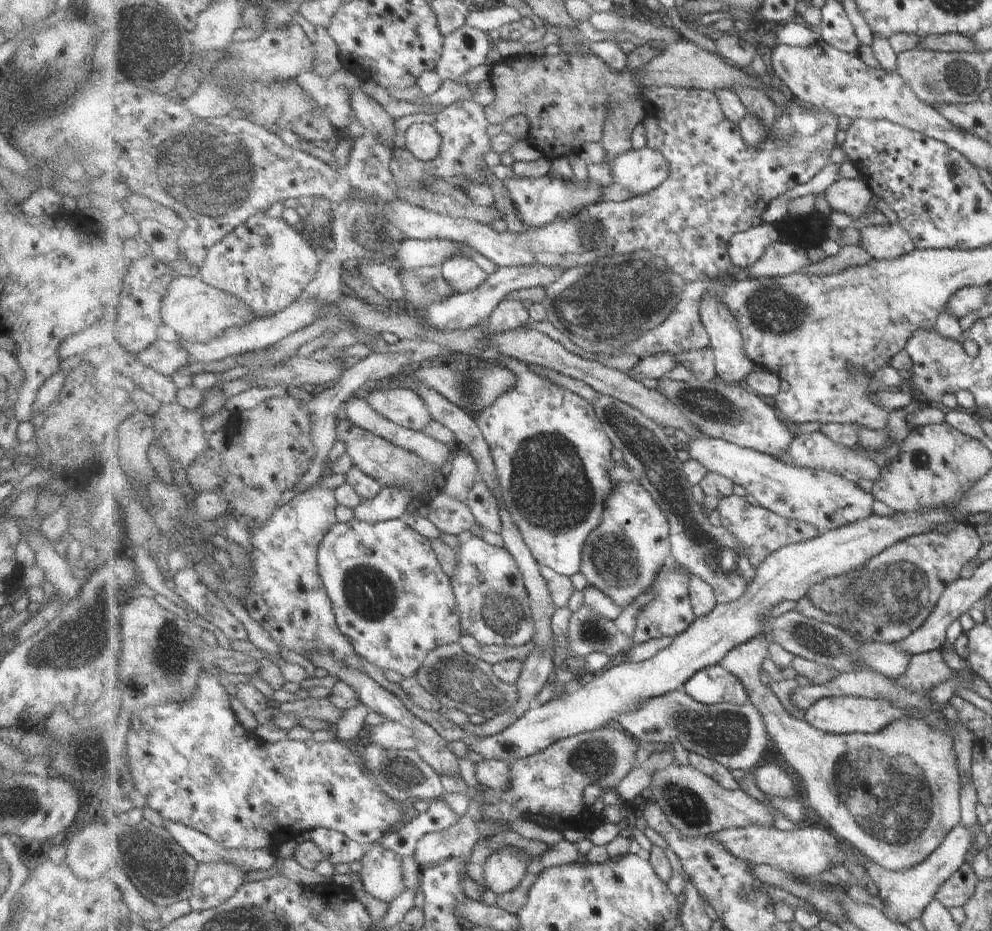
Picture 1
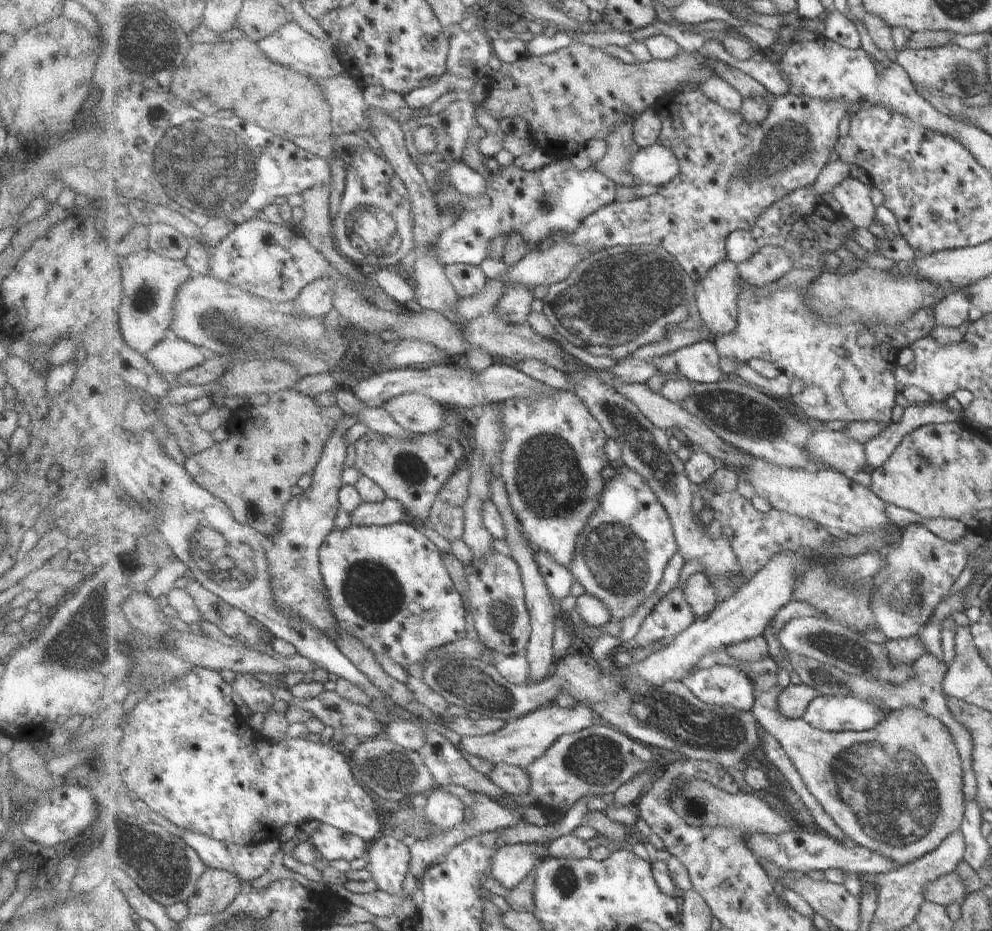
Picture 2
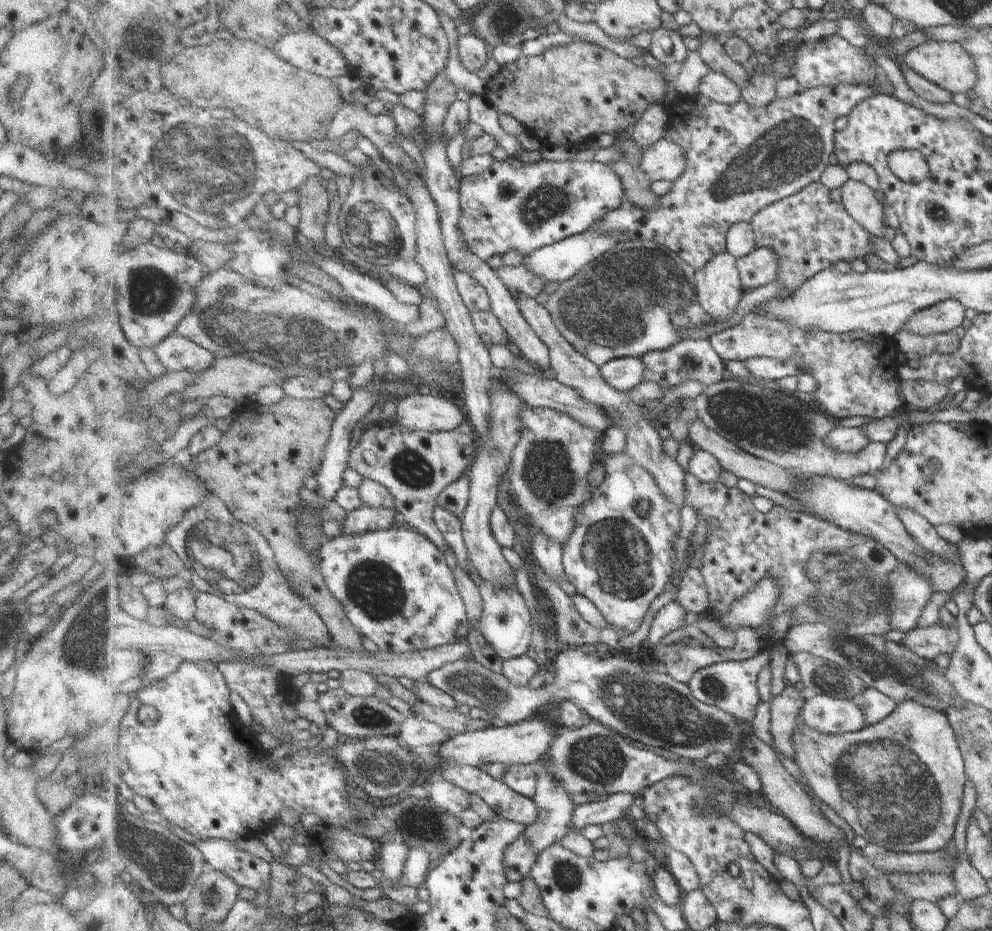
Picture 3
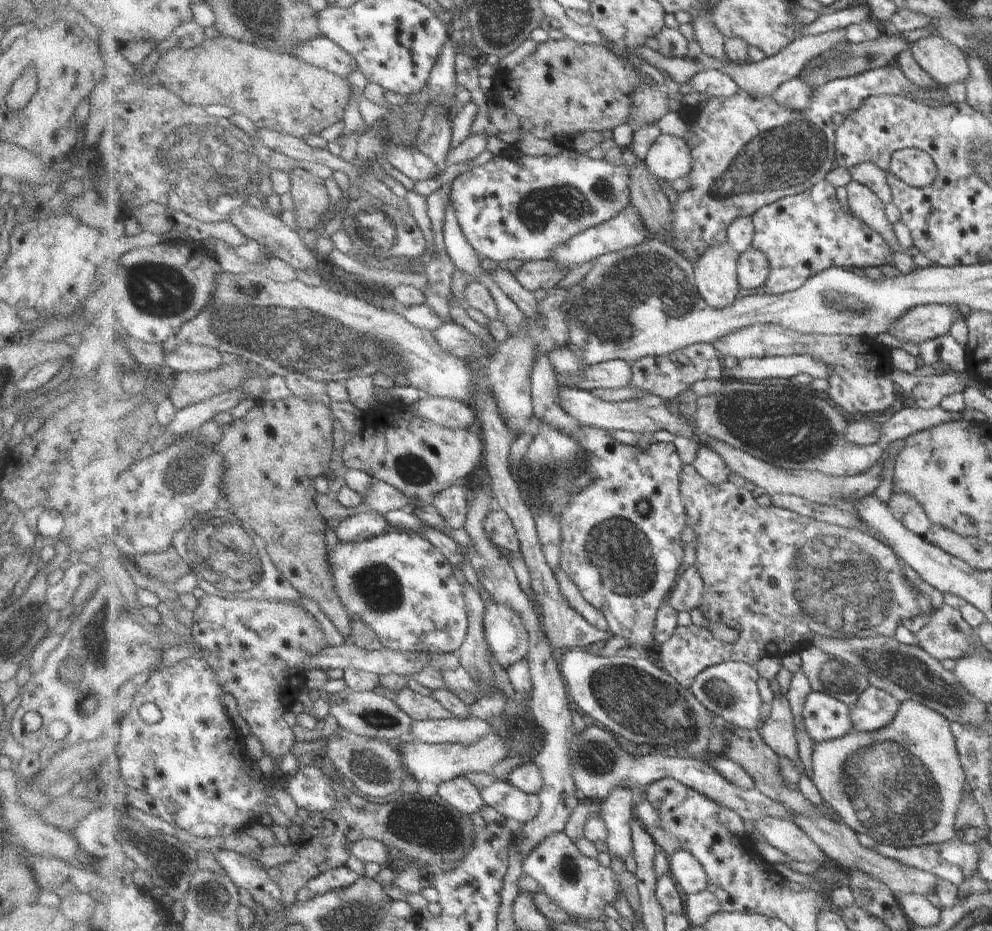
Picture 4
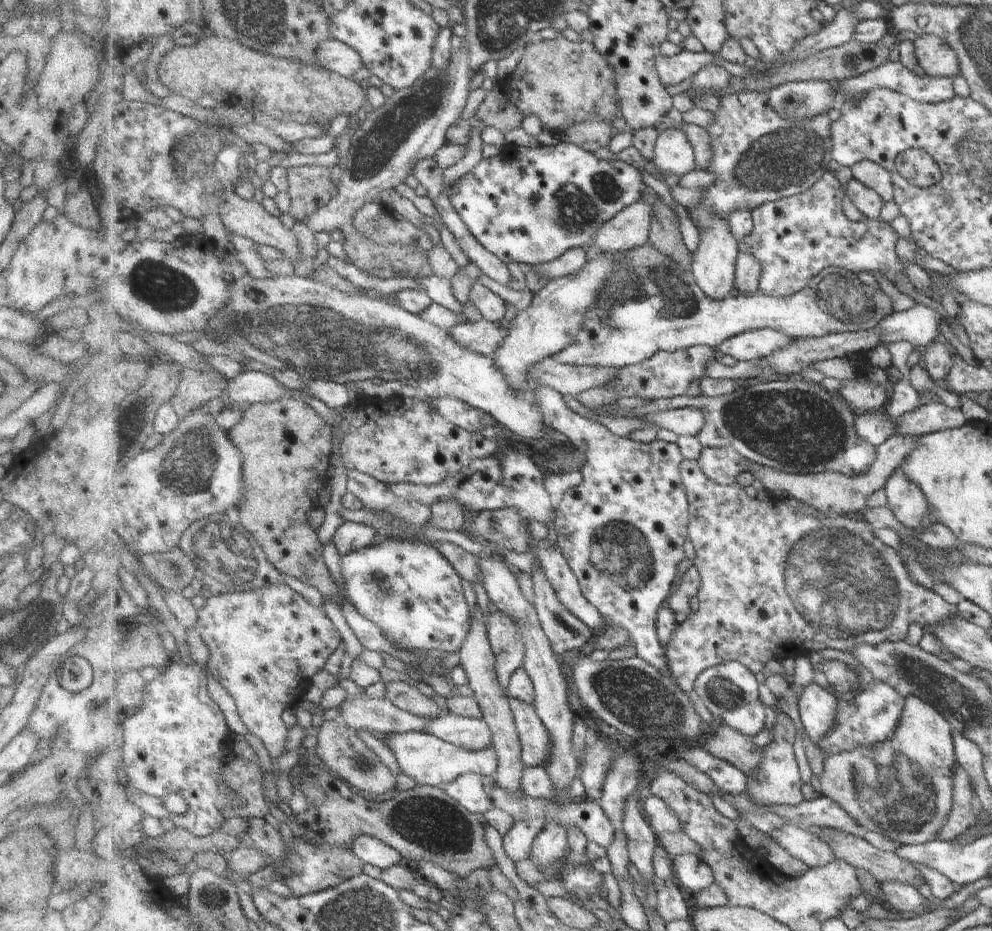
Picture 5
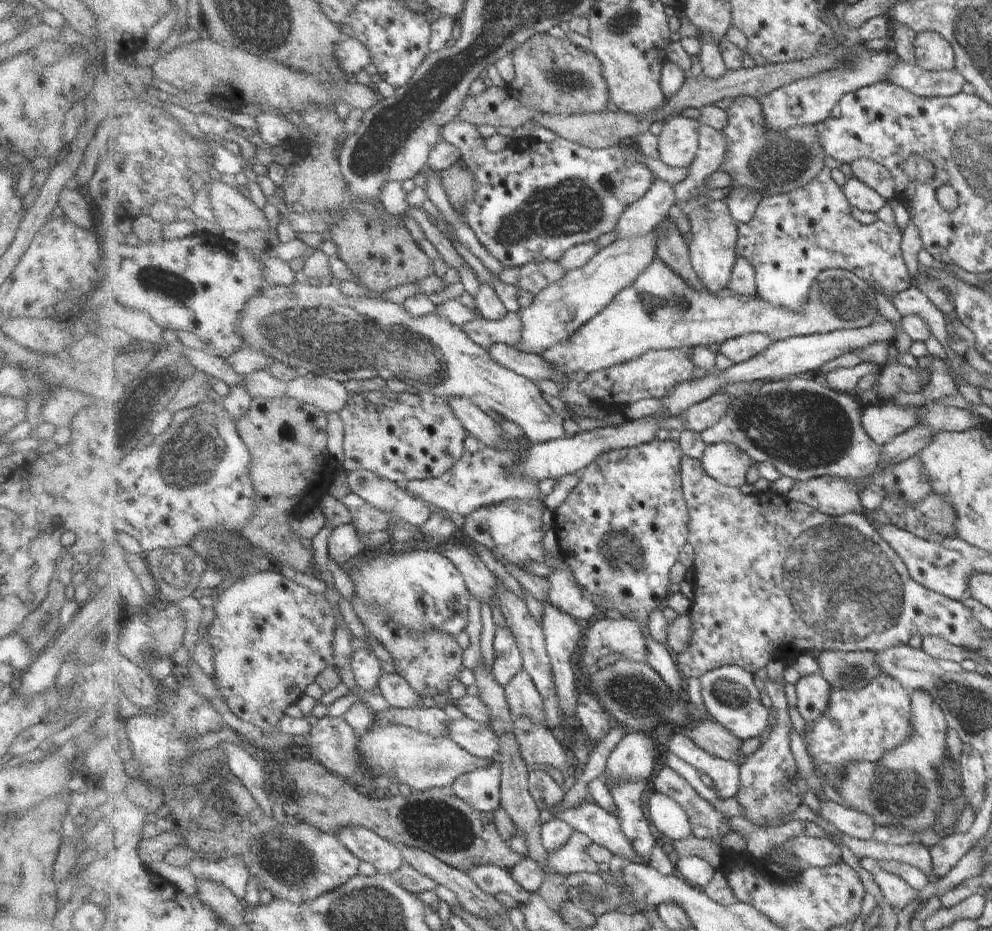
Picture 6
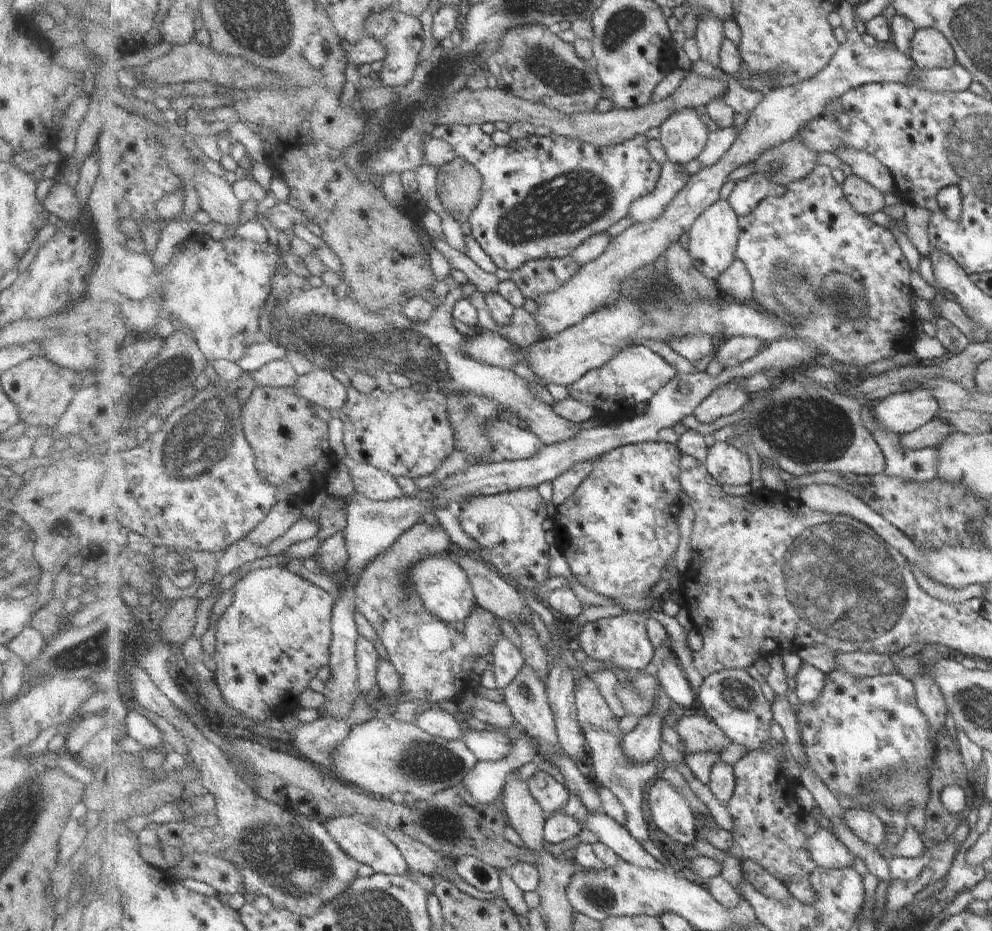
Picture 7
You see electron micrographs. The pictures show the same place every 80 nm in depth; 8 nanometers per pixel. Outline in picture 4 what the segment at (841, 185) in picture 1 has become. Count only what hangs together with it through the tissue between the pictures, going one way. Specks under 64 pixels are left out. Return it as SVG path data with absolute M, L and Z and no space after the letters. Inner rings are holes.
M851 180L845 187L848 196L848 210L865 224L888 238L894 252L900 252L901 246L897 241L897 236L895 236L893 223L889 222L887 216L885 216L885 203L883 200L871 188L860 182Z

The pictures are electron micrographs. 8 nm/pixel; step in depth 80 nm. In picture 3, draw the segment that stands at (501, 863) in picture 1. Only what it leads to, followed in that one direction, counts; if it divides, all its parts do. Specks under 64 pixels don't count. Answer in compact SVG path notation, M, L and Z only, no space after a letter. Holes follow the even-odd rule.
M545 753L539 761L532 764L538 776L537 794L534 798L538 806L538 819L526 828L527 832L521 834L506 849L505 864L510 882L523 881L529 877L533 864L539 859L543 850L561 841L562 838L565 838L573 830L571 826L576 806L573 804L571 795L569 795L570 792L551 772L552 766L549 764L551 757L549 753Z

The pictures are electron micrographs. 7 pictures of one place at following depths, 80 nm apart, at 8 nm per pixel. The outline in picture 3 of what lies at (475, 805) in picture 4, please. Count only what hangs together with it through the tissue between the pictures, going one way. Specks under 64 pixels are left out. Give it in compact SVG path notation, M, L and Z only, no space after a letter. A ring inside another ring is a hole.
M437 776L432 781L429 796L435 804L438 804L444 811L452 812L458 817L463 814L463 810L471 808L471 796L476 797L468 790L461 788L458 784L449 782L443 777Z

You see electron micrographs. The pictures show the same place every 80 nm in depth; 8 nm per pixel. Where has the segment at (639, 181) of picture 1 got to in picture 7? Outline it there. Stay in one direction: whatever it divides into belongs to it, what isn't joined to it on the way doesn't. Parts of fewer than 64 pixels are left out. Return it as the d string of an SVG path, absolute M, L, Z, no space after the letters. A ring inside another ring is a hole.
M699 107L684 108L669 116L659 127L659 139L673 162L687 164L705 150L710 131L699 116L699 110L704 111Z

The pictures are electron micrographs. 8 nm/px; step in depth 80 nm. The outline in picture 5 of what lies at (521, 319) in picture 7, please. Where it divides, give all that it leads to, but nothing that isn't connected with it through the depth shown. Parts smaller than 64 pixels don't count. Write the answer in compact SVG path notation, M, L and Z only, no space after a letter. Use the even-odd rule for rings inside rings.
M485 318L475 322L461 323L446 331L470 351L494 357L496 350L508 339L512 328L511 321L501 326Z

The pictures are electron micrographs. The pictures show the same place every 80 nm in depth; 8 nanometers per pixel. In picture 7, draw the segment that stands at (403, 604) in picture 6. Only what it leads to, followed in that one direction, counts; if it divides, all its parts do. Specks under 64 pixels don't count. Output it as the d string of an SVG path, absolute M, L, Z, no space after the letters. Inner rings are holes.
M433 555L425 557L412 568L408 575L410 585L416 588L426 607L435 613L441 620L455 623L456 620L465 620L478 605L472 582L468 572L452 557L452 555Z

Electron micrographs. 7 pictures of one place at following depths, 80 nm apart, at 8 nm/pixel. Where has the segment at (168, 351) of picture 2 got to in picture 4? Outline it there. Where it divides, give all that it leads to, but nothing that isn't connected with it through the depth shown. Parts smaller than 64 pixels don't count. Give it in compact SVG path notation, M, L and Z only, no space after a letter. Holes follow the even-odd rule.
M179 341L180 348L175 353L165 353L165 362L175 375L182 372L214 371L221 368L225 355L213 347L193 345Z

